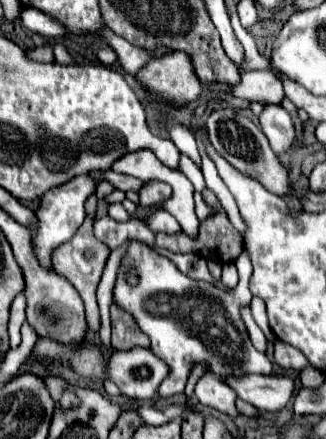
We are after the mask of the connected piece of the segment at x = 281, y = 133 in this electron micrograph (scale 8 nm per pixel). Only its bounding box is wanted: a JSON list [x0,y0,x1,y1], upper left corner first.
[261,105,297,154]

